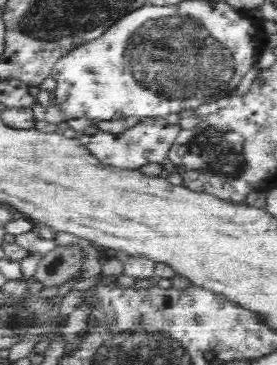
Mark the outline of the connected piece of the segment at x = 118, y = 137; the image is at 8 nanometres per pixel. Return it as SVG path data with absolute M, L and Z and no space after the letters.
M142 117L123 133L98 130L82 139L93 157L105 167L134 171L152 164L162 164L180 133L180 124L170 124L166 117Z

